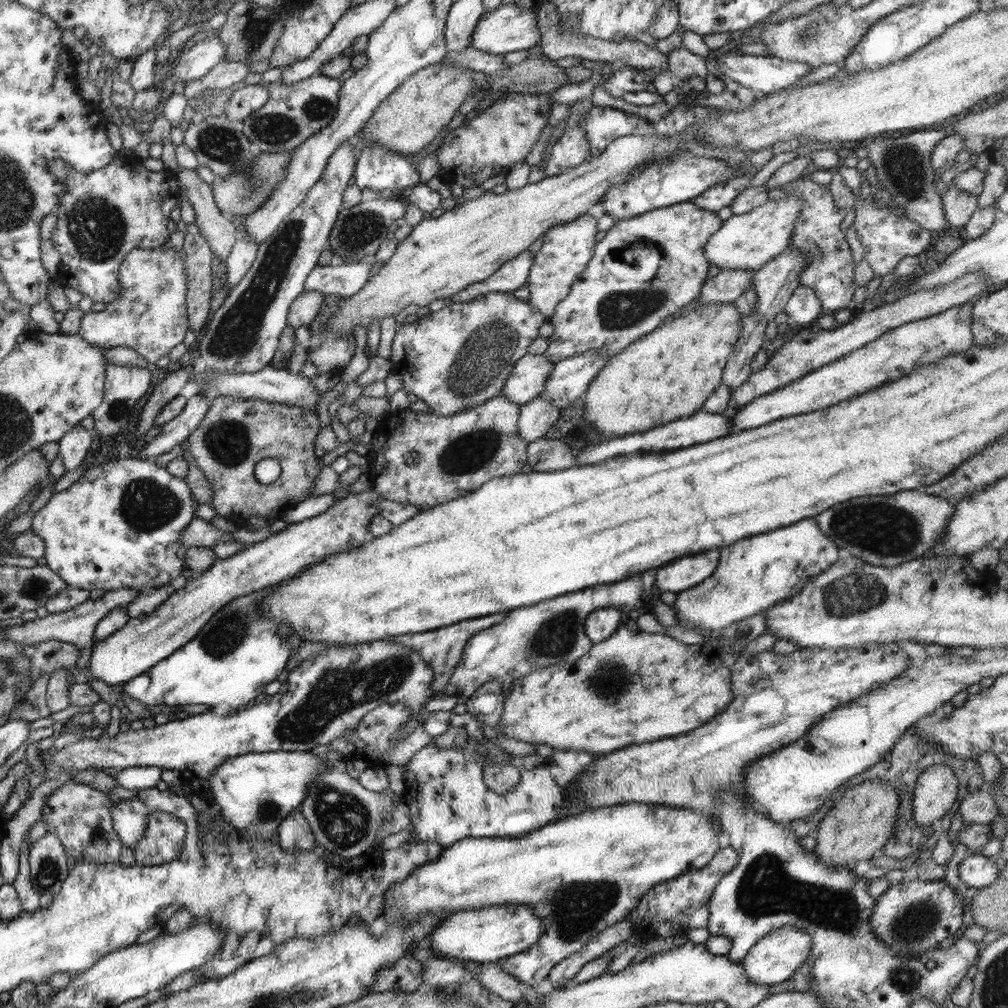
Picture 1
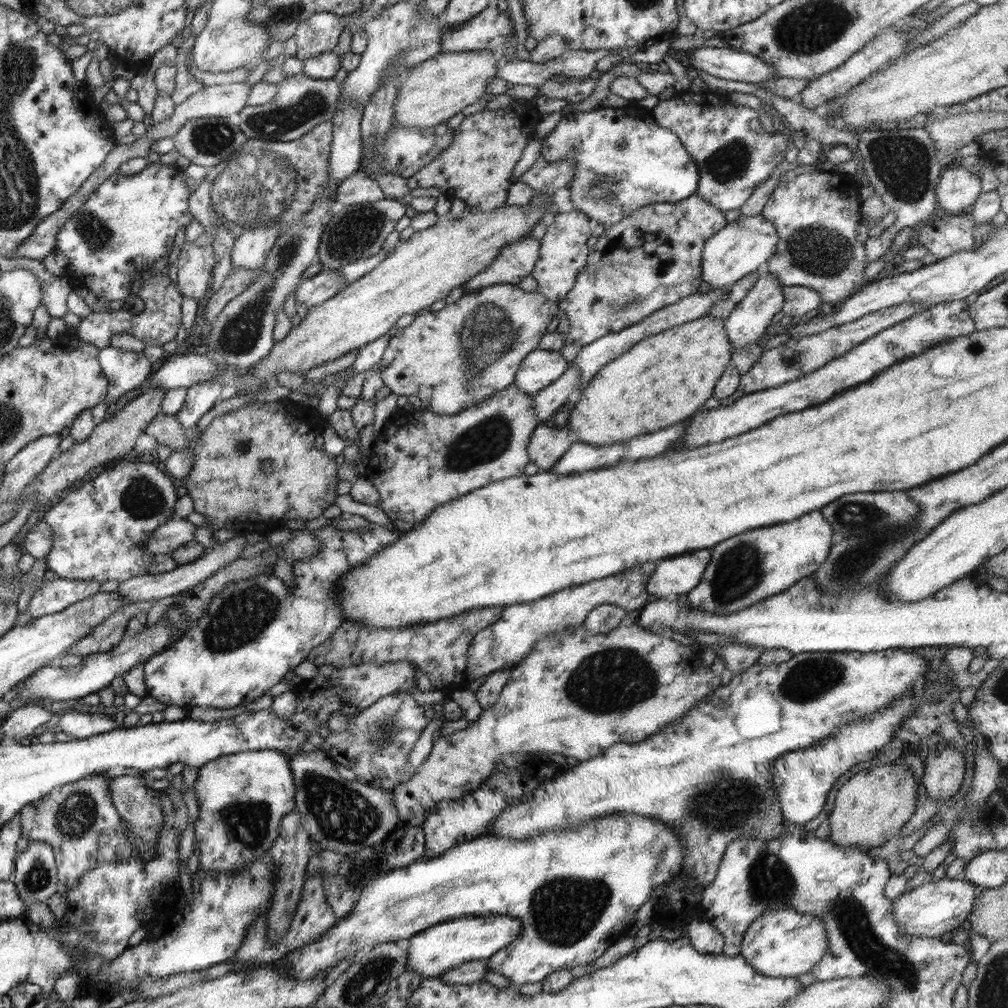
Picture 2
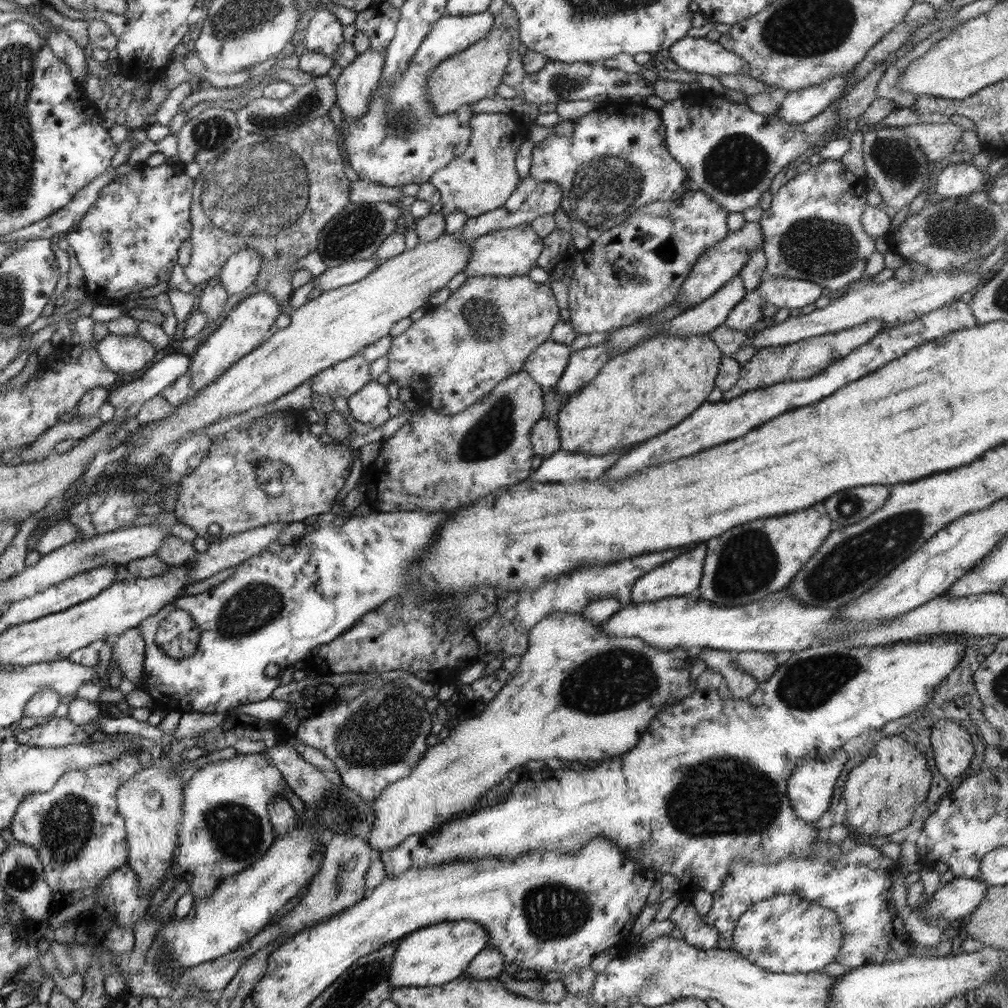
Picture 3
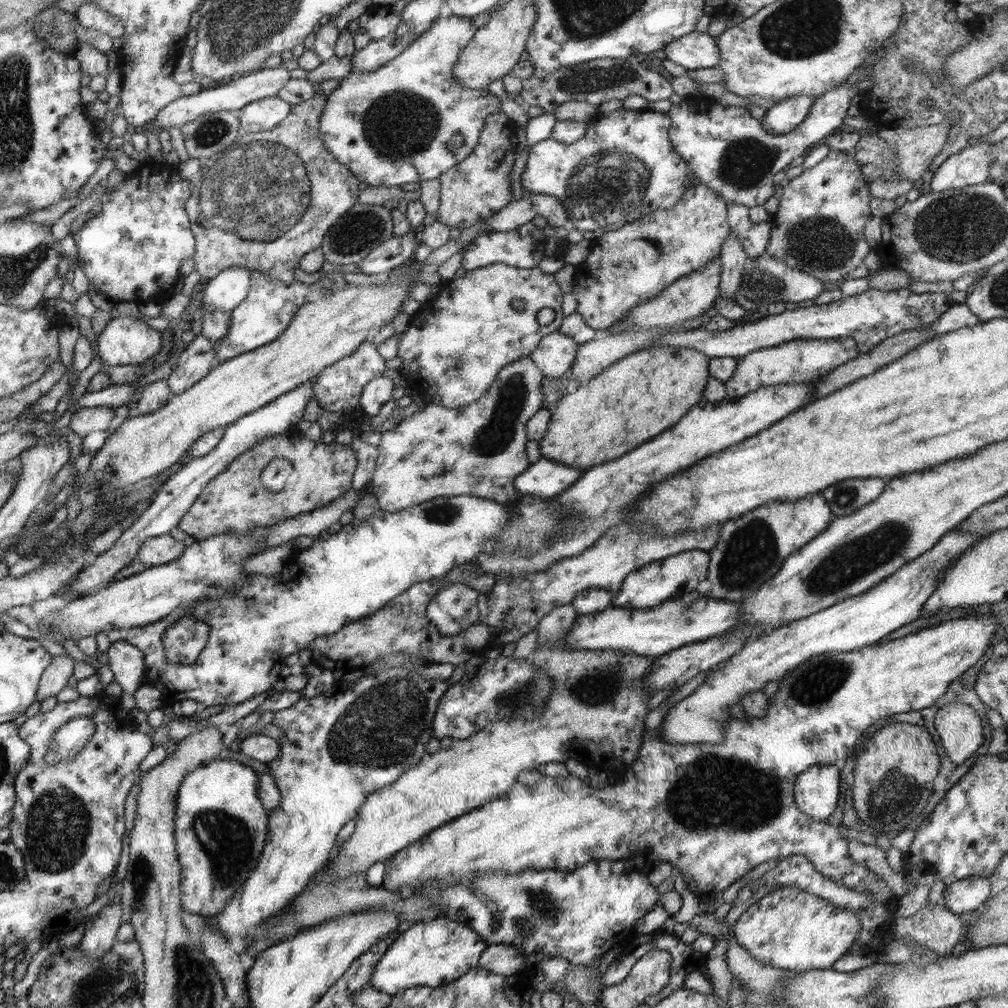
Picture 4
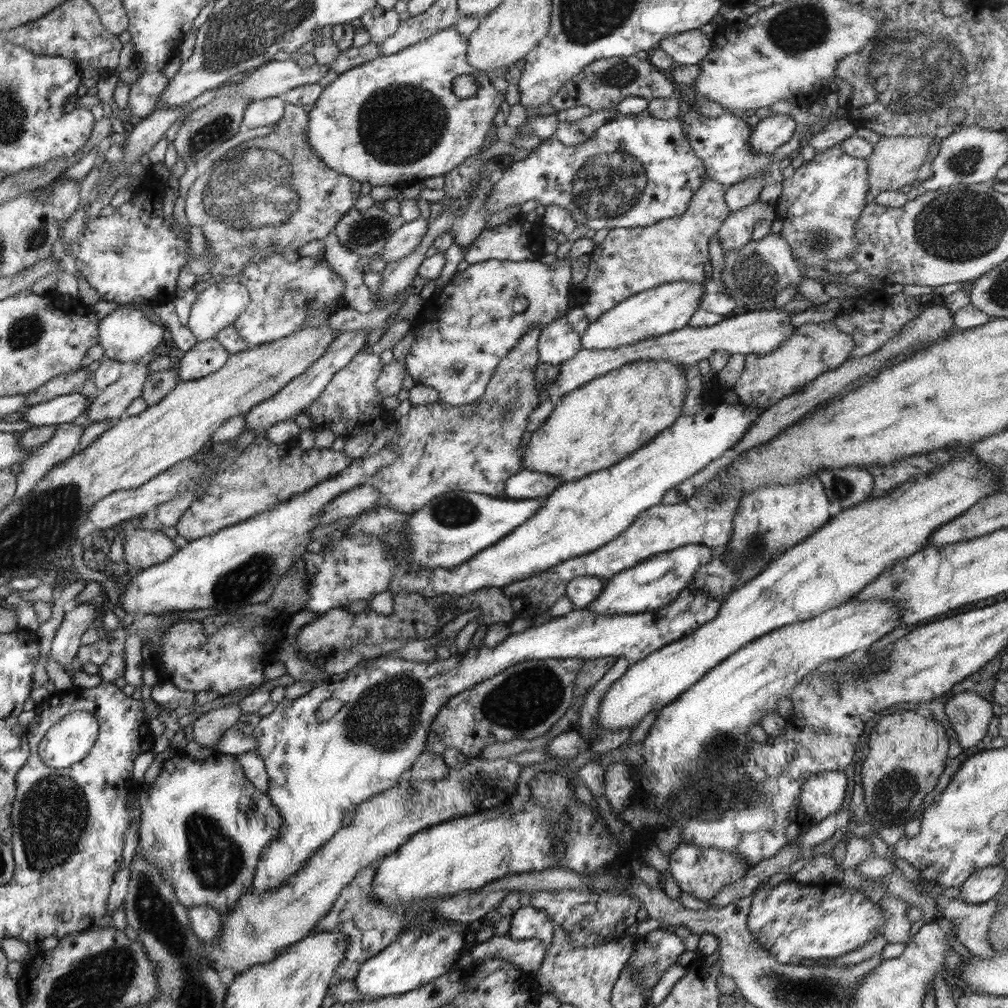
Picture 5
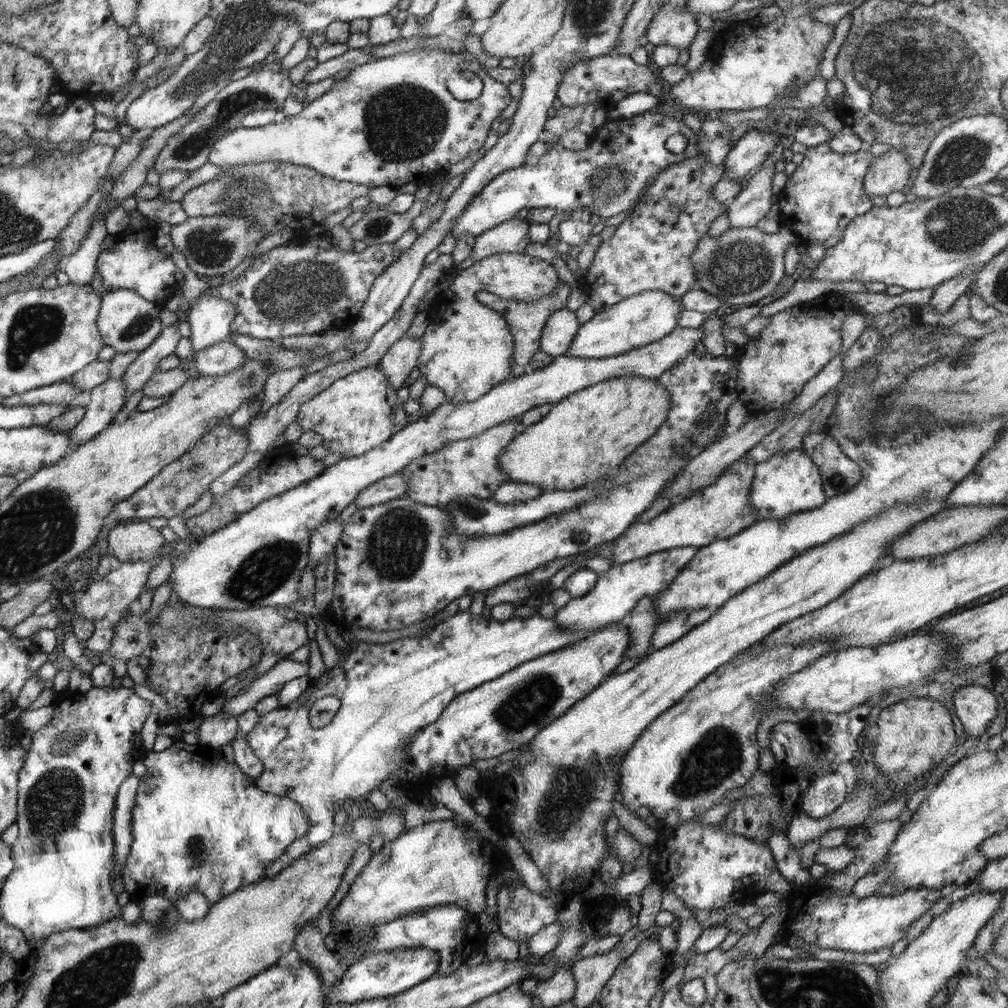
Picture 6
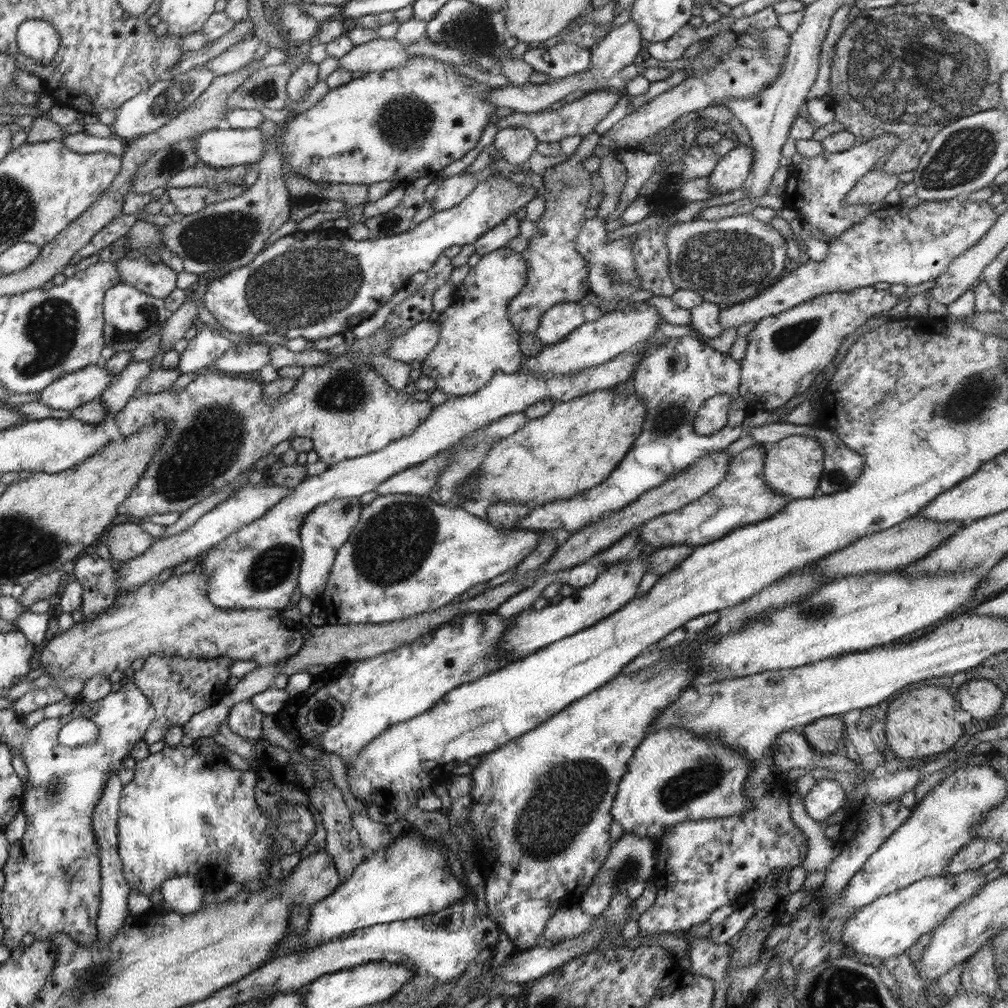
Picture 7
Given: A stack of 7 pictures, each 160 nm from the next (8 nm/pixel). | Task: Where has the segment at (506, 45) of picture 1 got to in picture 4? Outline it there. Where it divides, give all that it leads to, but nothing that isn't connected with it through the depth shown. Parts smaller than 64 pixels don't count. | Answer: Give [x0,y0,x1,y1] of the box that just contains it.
[320,15,501,187]

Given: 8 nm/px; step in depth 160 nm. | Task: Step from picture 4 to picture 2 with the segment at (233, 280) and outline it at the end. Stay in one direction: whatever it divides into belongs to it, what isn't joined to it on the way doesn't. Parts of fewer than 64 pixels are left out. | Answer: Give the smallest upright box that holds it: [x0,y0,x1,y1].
[231,226,279,270]

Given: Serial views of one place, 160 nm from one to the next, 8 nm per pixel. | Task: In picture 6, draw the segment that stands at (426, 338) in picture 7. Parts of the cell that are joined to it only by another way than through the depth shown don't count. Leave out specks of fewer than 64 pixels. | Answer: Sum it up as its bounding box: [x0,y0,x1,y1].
[379,335,422,392]

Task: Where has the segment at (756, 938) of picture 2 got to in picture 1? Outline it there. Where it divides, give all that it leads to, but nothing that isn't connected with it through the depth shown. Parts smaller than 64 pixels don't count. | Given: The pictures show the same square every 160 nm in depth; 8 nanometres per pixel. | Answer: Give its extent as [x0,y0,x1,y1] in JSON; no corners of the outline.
[741,925,812,985]

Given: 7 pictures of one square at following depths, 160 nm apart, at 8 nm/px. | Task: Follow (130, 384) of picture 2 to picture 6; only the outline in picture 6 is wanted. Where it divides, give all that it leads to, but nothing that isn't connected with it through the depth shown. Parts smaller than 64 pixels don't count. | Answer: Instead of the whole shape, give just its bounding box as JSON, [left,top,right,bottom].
[97,290,162,353]

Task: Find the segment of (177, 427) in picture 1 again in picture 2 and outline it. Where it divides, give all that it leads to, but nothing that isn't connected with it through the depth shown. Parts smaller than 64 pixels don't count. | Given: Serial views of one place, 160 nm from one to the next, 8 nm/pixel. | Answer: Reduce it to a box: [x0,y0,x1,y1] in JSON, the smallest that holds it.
[176,382,222,430]

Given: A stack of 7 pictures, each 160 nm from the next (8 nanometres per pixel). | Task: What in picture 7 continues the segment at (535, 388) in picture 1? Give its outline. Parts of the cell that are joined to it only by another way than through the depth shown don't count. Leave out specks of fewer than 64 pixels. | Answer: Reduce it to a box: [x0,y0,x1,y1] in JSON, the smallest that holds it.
[536,302,585,345]

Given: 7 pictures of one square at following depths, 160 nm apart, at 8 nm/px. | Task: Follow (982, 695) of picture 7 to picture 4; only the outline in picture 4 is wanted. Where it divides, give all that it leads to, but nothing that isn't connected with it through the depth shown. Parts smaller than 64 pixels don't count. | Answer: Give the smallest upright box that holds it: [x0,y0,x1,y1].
[935,703,984,764]

